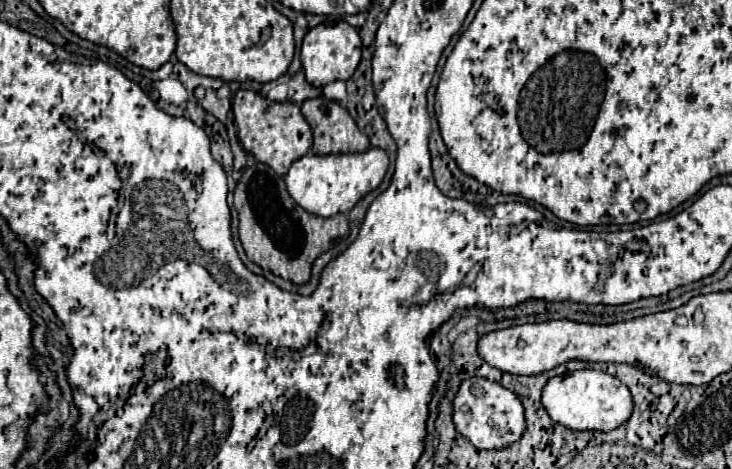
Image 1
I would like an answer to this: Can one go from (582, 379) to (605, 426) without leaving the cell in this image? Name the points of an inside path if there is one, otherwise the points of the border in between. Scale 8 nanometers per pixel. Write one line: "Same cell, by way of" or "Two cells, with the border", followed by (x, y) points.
Same cell, by way of (584, 400)

